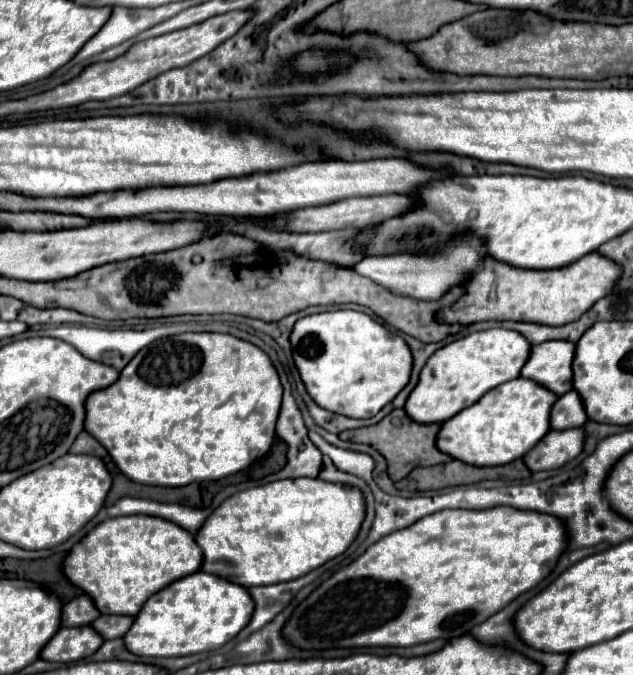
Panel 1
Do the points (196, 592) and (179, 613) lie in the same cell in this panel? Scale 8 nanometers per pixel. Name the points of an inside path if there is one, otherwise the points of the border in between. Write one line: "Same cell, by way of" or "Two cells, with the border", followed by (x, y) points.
Same cell, by way of (190, 585), (179, 603)

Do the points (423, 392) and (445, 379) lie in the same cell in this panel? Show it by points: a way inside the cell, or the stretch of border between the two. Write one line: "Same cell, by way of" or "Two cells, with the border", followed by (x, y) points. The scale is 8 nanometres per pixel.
Same cell, by way of (433, 387)

